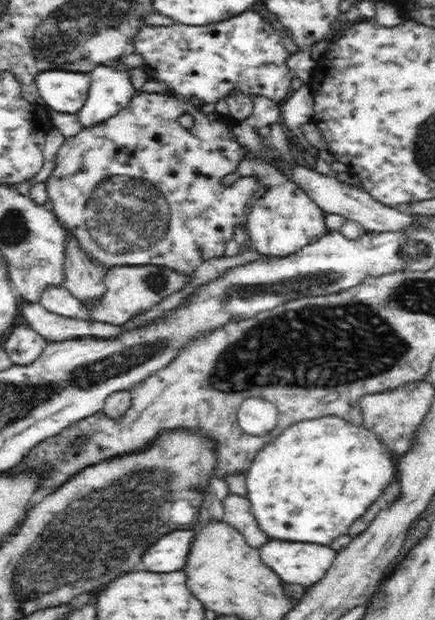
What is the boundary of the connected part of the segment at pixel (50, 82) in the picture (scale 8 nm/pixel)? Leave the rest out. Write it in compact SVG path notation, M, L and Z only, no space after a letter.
M47 70L36 78L45 106L58 113L77 114L84 107L90 84L88 72Z

